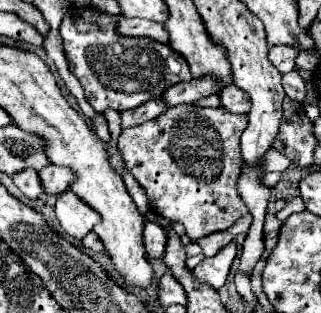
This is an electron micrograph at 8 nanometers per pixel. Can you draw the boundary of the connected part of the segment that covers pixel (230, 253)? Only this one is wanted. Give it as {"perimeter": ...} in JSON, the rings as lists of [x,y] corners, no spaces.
{"perimeter":[[[228,243],[212,259],[204,259],[200,265],[196,265],[192,269],[192,275],[214,289],[220,289],[226,283],[234,257],[236,257],[236,243]]]}

